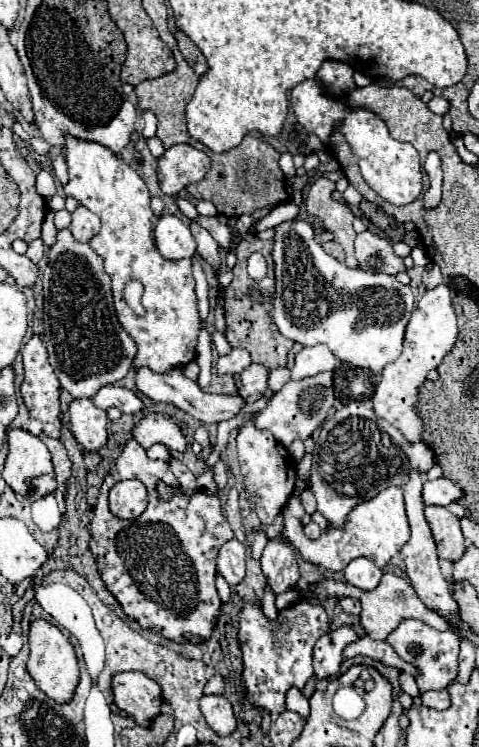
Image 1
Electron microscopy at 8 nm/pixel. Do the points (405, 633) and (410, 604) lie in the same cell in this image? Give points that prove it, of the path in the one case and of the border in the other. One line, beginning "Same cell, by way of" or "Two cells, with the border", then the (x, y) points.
Two cells, with the border (385, 640), (399, 626), (399, 623), (402, 623), (405, 619), (419, 620), (439, 631), (446, 631), (452, 628)

